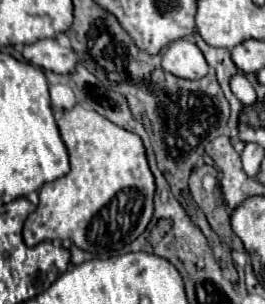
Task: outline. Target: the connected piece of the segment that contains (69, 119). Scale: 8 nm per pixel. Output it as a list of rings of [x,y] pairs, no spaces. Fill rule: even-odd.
[[[75,105],[73,109],[65,111],[65,115],[57,121],[57,127],[69,153],[71,171],[65,177],[45,183],[39,189],[39,205],[35,213],[27,217],[23,227],[25,245],[33,247],[47,239],[69,239],[79,249],[89,253],[97,253],[97,249],[99,253],[109,253],[129,245],[145,231],[147,223],[153,217],[155,181],[147,165],[143,141],[135,133],[111,123],[97,111],[85,109],[81,105]]]

